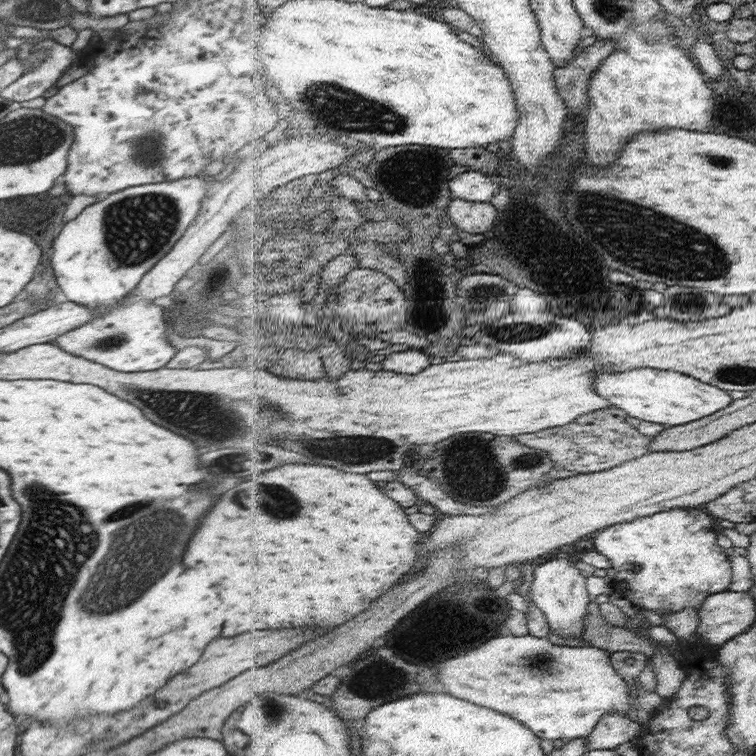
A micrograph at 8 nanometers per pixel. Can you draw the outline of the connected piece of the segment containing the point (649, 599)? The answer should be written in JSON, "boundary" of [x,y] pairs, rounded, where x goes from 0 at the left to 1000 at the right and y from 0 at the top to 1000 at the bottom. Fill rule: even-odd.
{"boundary":[[[923,671],[890,672],[799,700],[786,710],[786,726],[808,742],[808,749],[816,754],[813,767],[825,770],[815,772],[815,780],[845,806],[864,815],[872,815],[876,810],[899,810],[910,802],[925,810],[934,788],[959,782],[967,771],[967,741],[958,731],[958,725],[947,718],[948,706],[938,679]]]}

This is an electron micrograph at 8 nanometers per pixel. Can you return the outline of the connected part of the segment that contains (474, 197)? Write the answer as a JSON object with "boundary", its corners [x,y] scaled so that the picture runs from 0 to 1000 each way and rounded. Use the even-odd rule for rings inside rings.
{"boundary":[[[614,226],[597,239],[602,262],[624,267],[648,267],[661,251],[660,241],[638,226]]]}

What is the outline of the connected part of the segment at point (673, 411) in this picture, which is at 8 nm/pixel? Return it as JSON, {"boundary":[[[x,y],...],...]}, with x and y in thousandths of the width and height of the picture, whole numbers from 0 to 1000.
{"boundary":[[[852,485],[812,492],[810,487],[799,487],[790,503],[788,516],[817,540],[825,540],[832,550],[886,565],[915,560],[971,532],[962,517],[897,491]]]}

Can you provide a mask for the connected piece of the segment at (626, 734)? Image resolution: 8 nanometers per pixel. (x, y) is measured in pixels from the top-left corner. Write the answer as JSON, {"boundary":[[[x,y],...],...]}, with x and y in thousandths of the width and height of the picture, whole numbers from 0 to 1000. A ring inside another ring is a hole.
{"boundary":[[[812,940],[799,947],[788,967],[778,975],[778,987],[780,992],[816,991],[845,975],[851,963],[851,958],[836,952],[828,943]]]}

